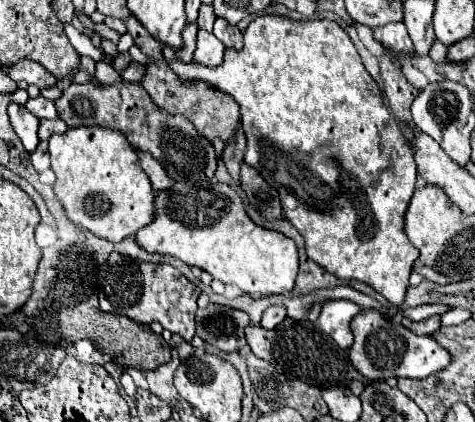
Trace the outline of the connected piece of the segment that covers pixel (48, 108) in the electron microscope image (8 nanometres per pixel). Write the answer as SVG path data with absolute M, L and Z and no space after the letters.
M38 96L38 98L30 98L28 102L26 102L26 108L36 116L36 118L58 118L58 114L56 114L56 106L54 106L54 102L52 100L46 100L46 98L42 98L42 96Z

